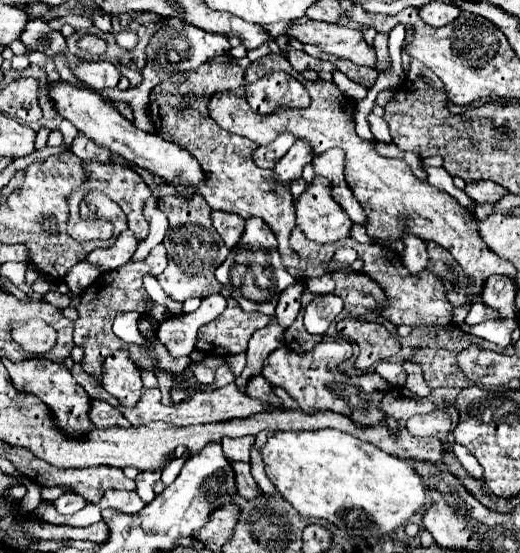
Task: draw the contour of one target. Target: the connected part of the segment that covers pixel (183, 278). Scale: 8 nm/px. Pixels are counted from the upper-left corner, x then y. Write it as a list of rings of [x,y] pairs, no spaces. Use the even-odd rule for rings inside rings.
[[[195,194],[191,200],[177,196],[165,196],[159,200],[159,208],[169,218],[169,230],[163,240],[169,264],[163,270],[163,274],[157,276],[157,280],[165,290],[165,294],[175,302],[185,302],[187,298],[207,298],[211,294],[223,294],[225,298],[229,298],[229,290],[215,278],[215,270],[229,254],[229,248],[223,244],[221,236],[213,230],[211,208],[207,204],[199,206],[201,202],[205,202],[205,198],[201,198],[199,194]],[[191,228],[197,230],[191,232]]]

